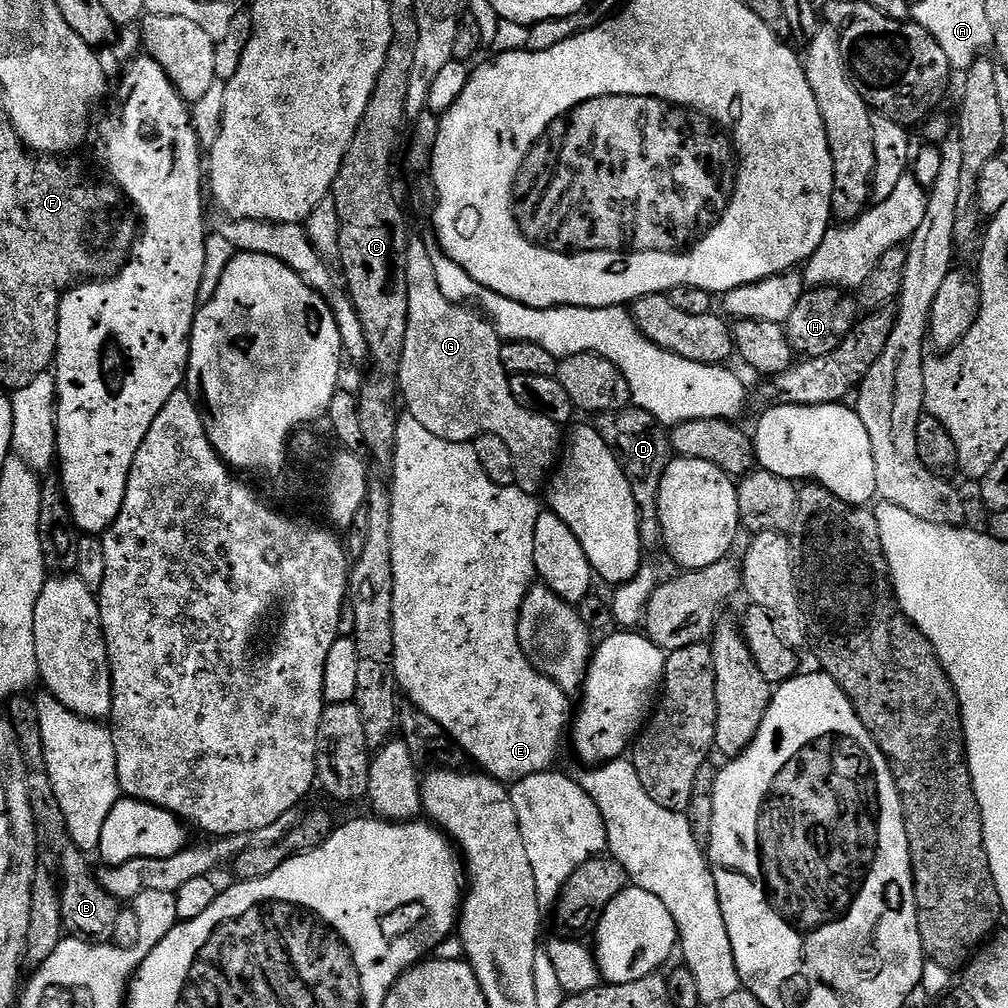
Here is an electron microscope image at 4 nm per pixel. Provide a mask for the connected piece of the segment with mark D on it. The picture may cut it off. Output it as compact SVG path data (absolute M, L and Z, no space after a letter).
M635 406L617 412L599 413L595 417L594 427L598 430L602 442L610 446L630 482L630 494L634 494L636 509L640 511L641 545L645 549L659 549L664 539L660 525L660 487L670 459L668 432L646 410Z

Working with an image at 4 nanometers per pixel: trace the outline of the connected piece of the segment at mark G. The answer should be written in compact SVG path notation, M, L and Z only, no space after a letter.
M416 238L409 239L406 250L406 290L408 321L398 392L401 397L404 395L407 415L418 418L430 434L438 434L446 442L466 444L485 434L502 438L510 446L510 454L514 454L515 487L539 493L539 488L541 491L549 483L562 455L561 425L514 402L510 377L502 366L502 341L496 328L475 307L450 302L438 290L428 244Z

